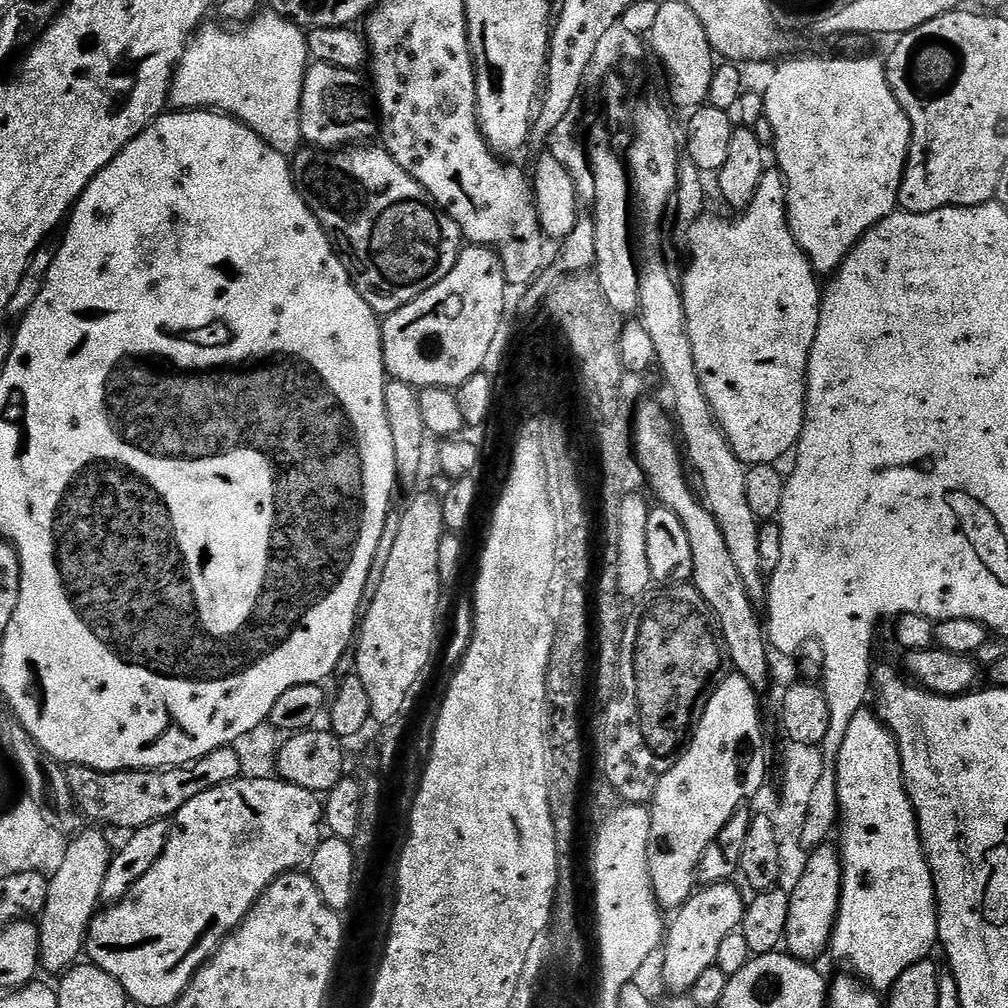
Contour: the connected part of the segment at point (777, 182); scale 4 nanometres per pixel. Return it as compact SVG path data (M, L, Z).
M779 170L765 171L758 182L747 208L743 209L733 220L723 220L720 216L704 214L693 221L688 232L688 252L692 257L688 260L688 269L682 276L682 291L686 306L686 330L690 334L690 346L694 350L694 366L698 366L698 382L702 382L702 390L706 394L706 402L710 402L710 410L714 410L714 418L726 434L734 454L745 466L755 464L773 464L791 453L800 441L804 425L804 394L808 383L808 359L814 346L814 334L818 334L818 318L822 299L822 284L819 284L817 273L813 272L812 264L806 254L798 246L794 234L788 225L788 203L786 202L786 186L784 176Z

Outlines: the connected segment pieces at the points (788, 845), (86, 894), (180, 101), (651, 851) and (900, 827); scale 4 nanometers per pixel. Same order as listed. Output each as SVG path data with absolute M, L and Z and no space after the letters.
M789 741L786 746L787 748L784 752L784 774L786 778L780 792L778 804L775 810L771 811L770 815L774 824L775 840L778 842L778 887L784 893L791 895L795 887L798 886L803 871L806 870L806 862L810 852L802 847L802 831L813 789L815 789L816 783L820 781L822 772L827 764L819 745L814 747L804 746L802 743Z
M88 826L76 832L67 841L62 866L50 876L46 906L38 917L40 968L43 971L63 974L81 959L85 951L84 939L93 916L101 907L102 882L106 879L113 854L107 838L99 831L103 832L99 827Z
M271 10L261 11L243 26L219 28L205 22L196 35L184 45L182 58L172 73L168 104L176 110L215 110L240 120L258 134L274 150L292 154L301 147L300 103L302 86L308 73L310 55L305 29Z
M729 674L712 692L706 710L696 724L685 749L676 757L676 764L658 782L658 790L650 805L652 825L648 847L648 873L652 889L661 909L681 908L698 888L697 869L700 860L717 843L717 836L737 808L764 784L768 776L768 756L764 753L764 728L760 725L761 697L746 678Z
M871 707L861 708L851 719L834 767L837 776L842 890L836 925L832 927L830 956L849 964L852 967L849 969L873 992L884 994L892 989L898 978L902 978L902 970L910 970L914 962L929 959L933 955L932 947L937 947L936 887L924 848L920 845L916 811L908 801L896 739Z

